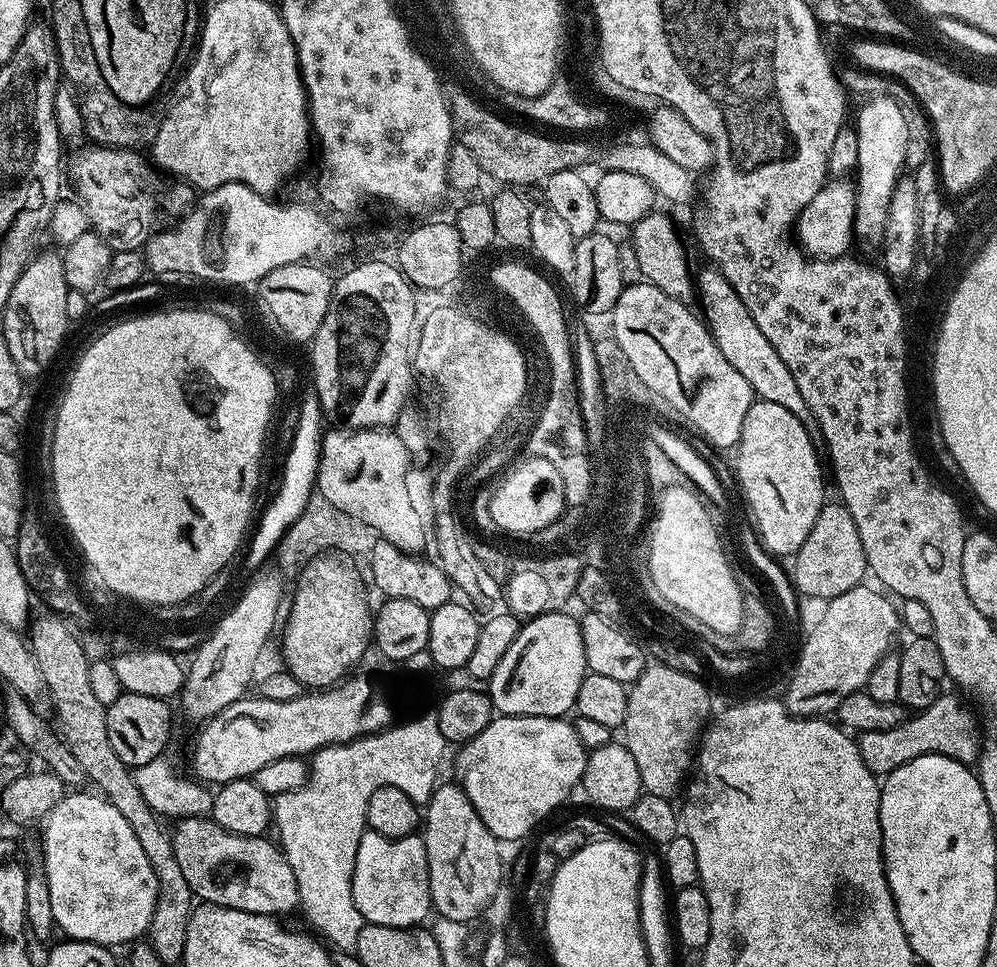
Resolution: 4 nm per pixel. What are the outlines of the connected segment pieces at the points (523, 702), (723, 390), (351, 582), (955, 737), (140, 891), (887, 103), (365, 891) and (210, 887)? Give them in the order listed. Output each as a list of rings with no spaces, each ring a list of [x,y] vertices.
[[[561,610],[531,617],[514,638],[514,646],[498,662],[498,670],[487,681],[487,693],[499,715],[563,717],[568,714],[564,712],[575,709],[578,686],[582,686],[588,663],[579,619],[566,613]]]
[[[647,282],[629,284],[620,291],[618,302],[612,307],[610,332],[622,346],[622,351],[634,366],[635,373],[654,395],[661,395],[670,402],[670,406],[678,410],[682,421],[692,423],[696,427],[695,431],[718,450],[732,450],[740,443],[746,410],[750,410],[754,403],[750,382],[746,382],[746,378],[742,378],[742,374],[738,374],[738,370],[734,370],[734,366],[730,366],[730,362],[722,358],[722,350],[718,350],[708,325],[688,307],[685,301],[670,298],[670,294]]]
[[[322,555],[295,579],[291,593],[292,609],[288,621],[282,627],[284,633],[283,667],[308,690],[331,688],[343,681],[348,672],[364,656],[374,640],[374,608],[368,605],[368,589],[358,566],[353,566],[344,555]]]
[[[947,694],[937,696],[929,708],[919,709],[915,714],[909,715],[901,724],[894,726],[894,730],[859,733],[858,743],[862,762],[866,762],[868,769],[878,778],[889,776],[898,766],[926,754],[949,756],[963,764],[975,765],[980,759],[981,725],[978,723],[977,713],[971,707],[968,709],[959,695],[956,696]]]
[[[72,790],[63,795],[61,800],[48,811],[42,824],[44,827],[44,849],[42,849],[44,873],[46,874],[46,886],[50,886],[50,907],[54,910],[54,922],[56,928],[59,931],[64,931],[63,935],[70,940],[85,940],[91,944],[105,946],[124,943],[127,945],[129,942],[139,941],[148,931],[156,905],[156,875],[150,866],[150,858],[146,858],[146,853],[142,851],[142,845],[139,844],[137,836],[134,835],[130,822],[126,822],[126,818],[122,818],[122,814],[118,814],[118,810],[113,804],[106,803],[103,795],[91,796],[90,793],[84,791]]]
[[[890,98],[865,99],[860,105],[854,127],[858,134],[858,166],[854,173],[856,217],[852,234],[855,247],[879,249],[890,210],[891,196],[905,171],[906,144],[910,137],[906,119]]]
[[[371,830],[364,831],[360,835],[354,862],[352,893],[354,906],[358,906],[367,923],[391,928],[415,928],[423,925],[433,911],[423,835],[386,838]]]
[[[188,816],[179,821],[177,828],[180,829],[171,833],[174,858],[178,858],[178,867],[197,901],[273,918],[284,918],[287,912],[295,913],[299,909],[298,882],[294,882],[294,870],[290,870],[290,862],[273,841],[272,845],[264,836],[239,836],[202,816]]]

